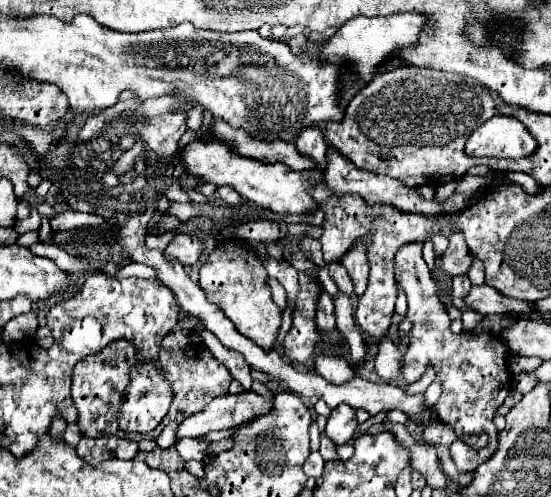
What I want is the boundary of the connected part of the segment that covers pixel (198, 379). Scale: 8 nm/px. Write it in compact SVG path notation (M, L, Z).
M176 331L164 337L162 341L162 349L158 355L158 367L162 369L164 377L172 383L174 387L174 401L170 405L170 413L166 415L166 421L162 421L162 425L158 425L158 429L150 431L150 433L122 433L122 431L114 431L114 435L130 439L130 441L142 441L142 439L156 439L158 431L162 431L170 421L184 421L188 415L200 411L206 403L210 403L210 399L221 396L224 391L228 389L232 375L230 371L218 363L208 351L188 351L190 347L184 347L184 343L190 343L190 335L188 331Z

